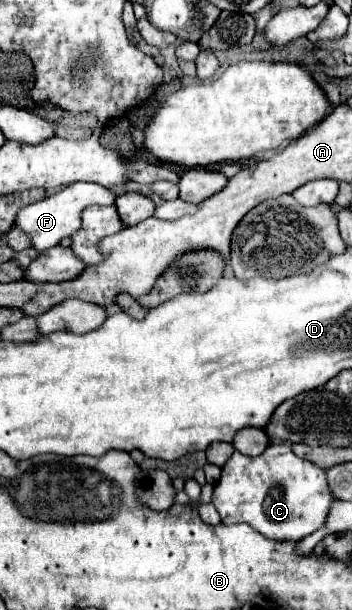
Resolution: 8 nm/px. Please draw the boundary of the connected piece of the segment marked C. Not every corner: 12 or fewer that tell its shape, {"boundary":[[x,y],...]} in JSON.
{"boundary":[[290,443],[222,467],[212,503],[226,525],[296,543],[336,497]]}

